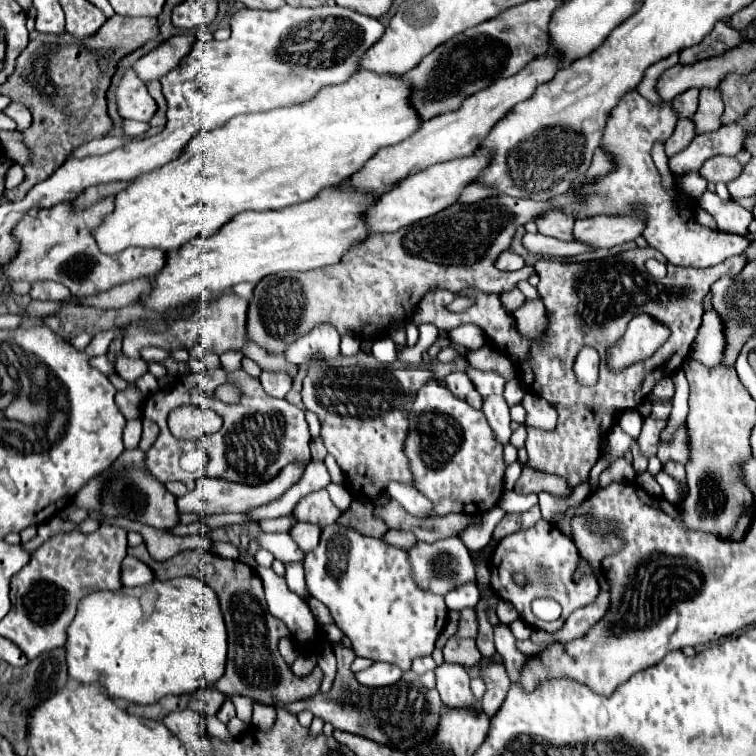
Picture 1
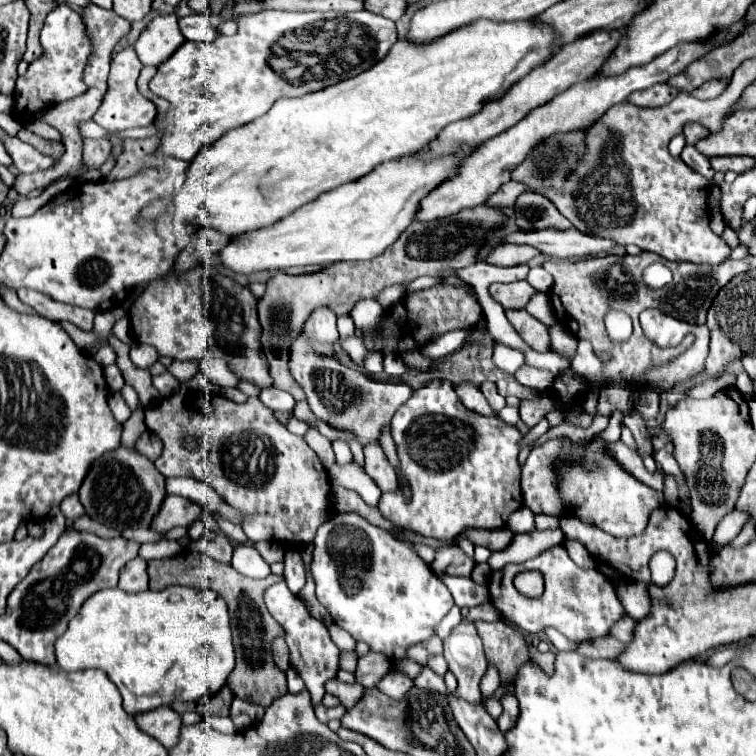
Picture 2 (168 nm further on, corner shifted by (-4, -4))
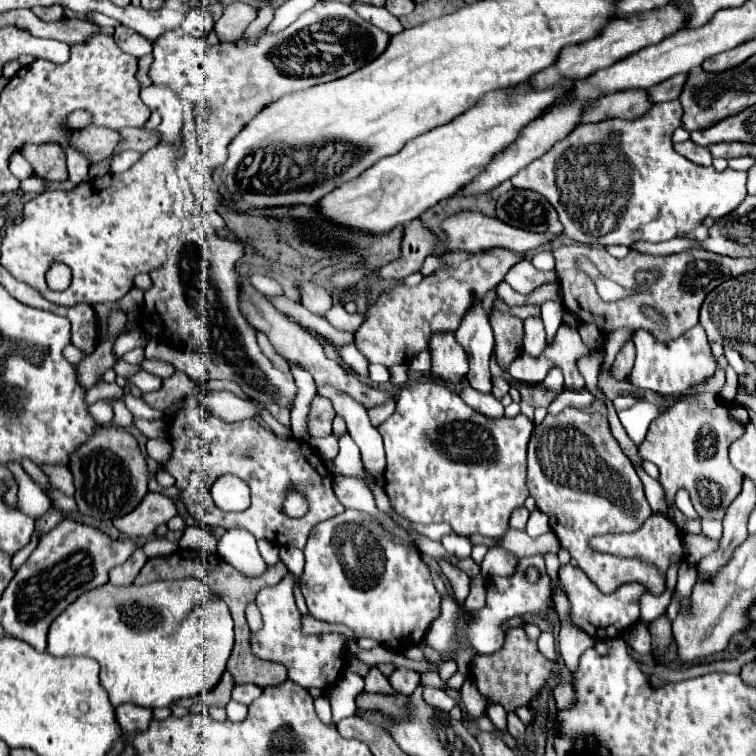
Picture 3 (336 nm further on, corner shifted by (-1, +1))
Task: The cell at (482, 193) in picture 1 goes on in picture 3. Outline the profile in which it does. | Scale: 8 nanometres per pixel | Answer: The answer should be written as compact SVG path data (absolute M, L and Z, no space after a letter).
M670 100L670 102L662 102L662 104L654 104L642 118L634 120L634 122L622 122L618 118L610 120L610 122L600 122L598 126L578 126L574 128L566 138L562 138L560 142L556 142L544 156L536 158L534 162L530 162L526 168L522 168L516 176L512 176L512 184L516 188L526 188L526 190L534 190L538 194L542 194L558 212L558 218L564 226L564 236L580 242L580 244L602 244L602 246L610 246L610 244L624 244L624 246L632 246L638 240L646 240L646 242L664 242L664 240L672 240L676 236L682 236L686 232L690 232L692 228L696 228L700 224L702 218L712 216L712 218L720 218L730 214L732 210L738 208L738 204L746 198L746 172L736 172L732 168L726 168L724 172L716 172L714 166L698 166L692 164L686 158L678 158L678 154L672 148L672 132L680 126L680 116L682 116L682 108L678 100Z

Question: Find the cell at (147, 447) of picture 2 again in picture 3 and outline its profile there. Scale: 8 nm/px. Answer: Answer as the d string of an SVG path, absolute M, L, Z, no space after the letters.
M148 440L146 454L162 466L172 456L172 446L170 446L168 440Z

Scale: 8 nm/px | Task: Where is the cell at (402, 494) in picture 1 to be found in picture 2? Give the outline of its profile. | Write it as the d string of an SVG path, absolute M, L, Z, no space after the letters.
M377 443L367 445L365 449L365 471L377 483L381 491L395 491L397 489L397 475L389 465L383 449Z

